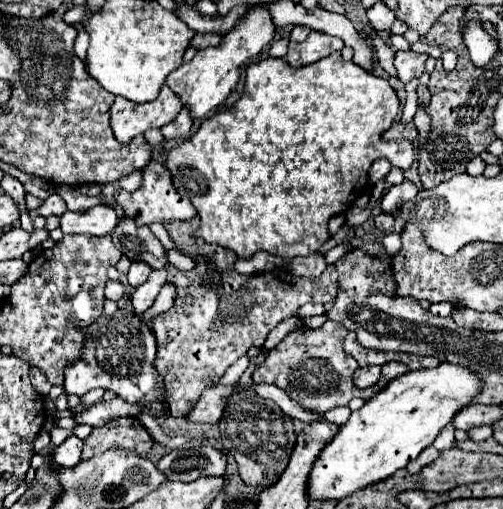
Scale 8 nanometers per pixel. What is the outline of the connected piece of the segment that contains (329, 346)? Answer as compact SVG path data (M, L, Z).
M330 319L320 329L298 327L296 331L288 333L276 345L276 349L272 349L266 355L264 363L254 371L252 379L254 379L254 383L268 383L268 385L280 387L282 391L286 391L286 395L290 399L294 399L306 411L326 413L334 407L348 405L348 401L354 397L370 399L374 393L382 391L388 385L388 381L396 379L398 375L404 373L402 363L388 361L388 363L384 363L376 385L372 385L368 389L354 387L352 373L358 369L358 363L356 363L356 359L352 359L352 355L344 353L343 341L347 334L346 328L336 321L330 321Z

